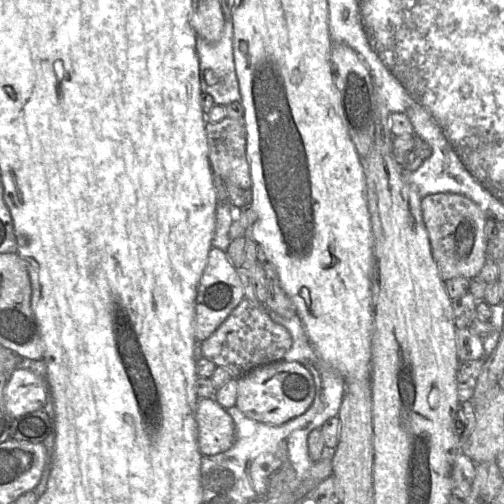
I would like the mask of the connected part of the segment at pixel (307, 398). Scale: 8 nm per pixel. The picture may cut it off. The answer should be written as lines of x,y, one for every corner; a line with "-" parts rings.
278,361
259,366
237,379
235,406
249,419
263,424
281,425
302,415
312,404
316,387
310,372
300,363

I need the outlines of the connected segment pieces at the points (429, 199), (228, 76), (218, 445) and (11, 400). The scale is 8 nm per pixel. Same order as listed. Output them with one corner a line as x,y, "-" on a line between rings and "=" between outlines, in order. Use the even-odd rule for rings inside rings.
441,192
421,198
423,221
426,226
432,256
441,278
447,281
456,277
477,277
487,261
485,225
487,217
472,200
461,194
=
232,19
225,21
219,41
197,38
196,54
202,93
212,96
214,102
221,106
241,101
234,62
=
213,396
198,399
196,422
197,442
202,455
225,452
234,444
236,428
233,419
=
17,368
8,377
4,400
7,412
13,419
43,410
47,399
48,387
45,380
29,368

